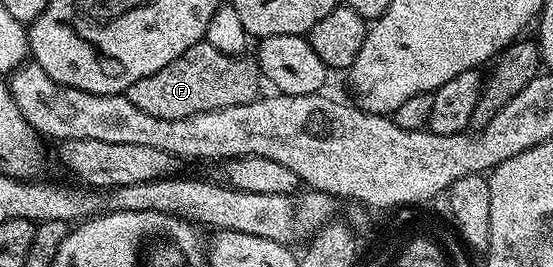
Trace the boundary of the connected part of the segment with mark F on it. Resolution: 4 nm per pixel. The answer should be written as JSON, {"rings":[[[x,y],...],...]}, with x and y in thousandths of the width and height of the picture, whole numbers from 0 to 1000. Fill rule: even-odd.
{"rings":[[[373,150],[351,161],[322,221],[307,221],[293,266],[278,266],[278,281],[264,281],[264,296],[250,296],[250,311],[235,311],[230,360],[250,416],[264,416],[264,431],[286,431],[286,446],[336,446],[344,431],[358,431],[373,416],[394,416],[401,401],[423,401],[443,393],[465,375],[472,360],[474,292],[461,225],[447,210],[420,210],[403,202],[392,180],[383,176]]]}

